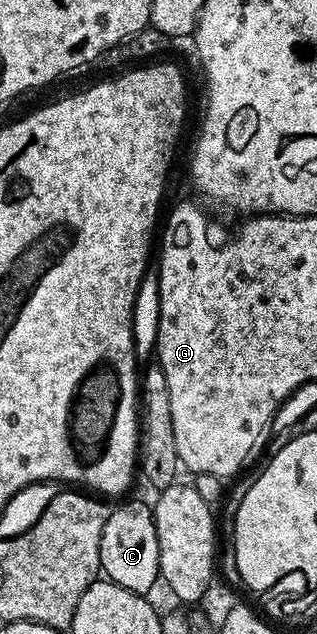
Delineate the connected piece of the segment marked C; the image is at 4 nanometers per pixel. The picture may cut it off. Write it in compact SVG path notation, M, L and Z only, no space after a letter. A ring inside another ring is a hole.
M133 497L129 503L112 507L110 517L106 521L106 529L102 529L102 545L100 546L100 571L111 582L130 589L135 595L147 596L148 590L160 579L160 554L158 553L158 533L152 516L153 508L147 507L139 497Z

